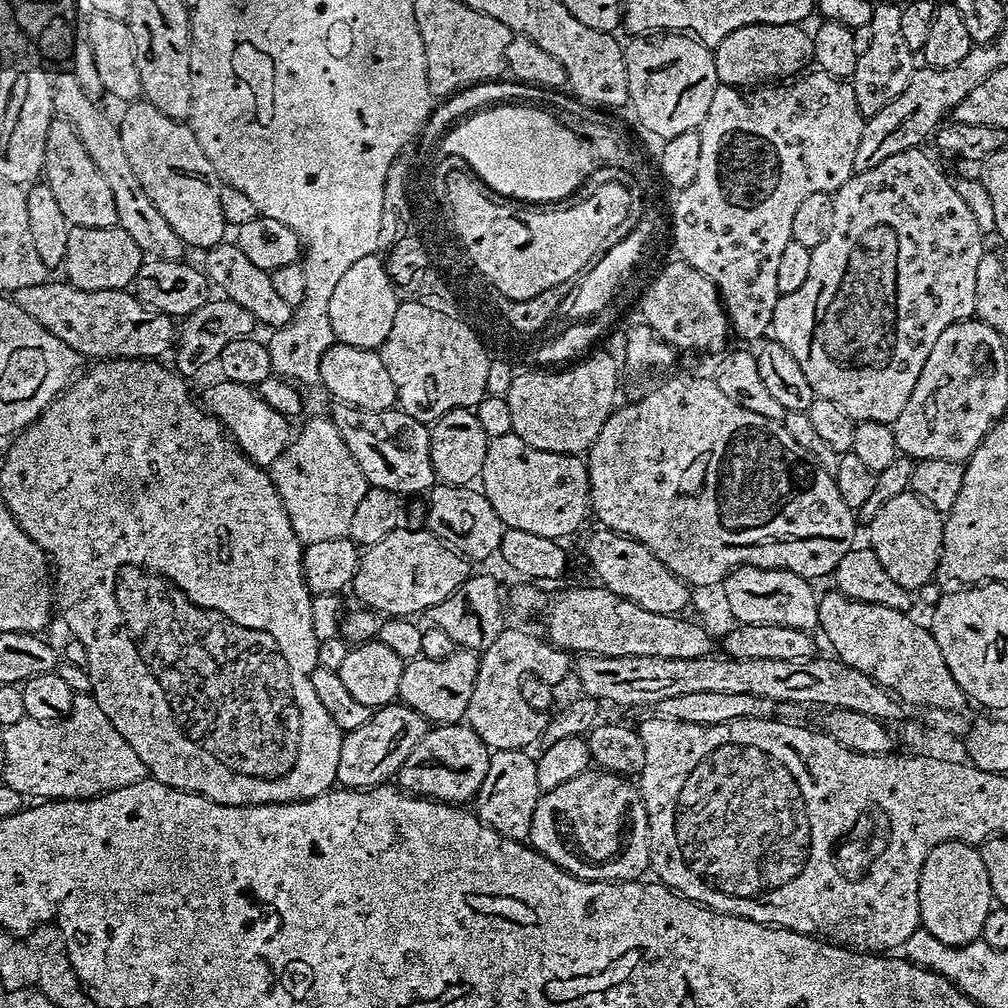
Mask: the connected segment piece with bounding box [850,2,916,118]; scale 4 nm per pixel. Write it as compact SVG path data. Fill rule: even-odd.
M875 3L870 22L873 31L873 41L870 47L858 60L855 74L850 83L855 90L855 102L861 113L867 118L878 114L900 96L901 92L909 85L910 78L916 69L916 54L910 50L903 37L902 31L902 6L894 4Z

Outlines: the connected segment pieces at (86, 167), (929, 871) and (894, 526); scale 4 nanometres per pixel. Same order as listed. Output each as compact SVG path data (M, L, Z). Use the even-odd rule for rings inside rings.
M53 119L46 134L43 179L54 192L55 201L70 225L77 228L117 227L114 194L110 194L110 185L91 161L78 134L64 120Z
M957 840L936 846L922 868L918 902L921 925L930 930L938 942L962 947L981 939L987 915L994 907L994 897L980 848Z
M911 491L890 498L876 517L870 521L872 540L870 546L878 554L878 562L898 586L909 590L924 588L938 572L944 555L944 520L941 513L935 512L925 500Z

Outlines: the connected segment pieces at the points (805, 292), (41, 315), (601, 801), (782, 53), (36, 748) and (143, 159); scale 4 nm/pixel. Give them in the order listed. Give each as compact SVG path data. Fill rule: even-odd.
M923 147L902 150L902 154L893 154L886 162L878 162L865 172L856 172L836 193L834 193L834 227L822 246L812 249L810 258L810 278L802 282L794 294L781 296L774 310L771 335L775 343L786 346L790 354L794 354L794 362L802 366L802 374L806 374L806 382L810 382L813 393L821 400L838 402L846 414L859 422L882 422L893 424L902 414L902 406L910 398L918 378L922 374L922 366L926 366L926 358L930 358L930 350L934 350L934 342L946 330L946 326L954 326L960 320L970 320L976 316L976 287L978 286L978 262L982 262L986 251L985 233L981 232L978 222L974 222L974 214L970 214L970 206L962 202L960 189L955 183L948 181L948 176L924 153Z
M53 279L47 284L38 286L24 286L14 294L14 299L19 308L26 310L38 326L50 330L54 338L66 342L70 350L74 350L82 358L93 356L93 361L101 360L156 360L173 351L178 335L178 324L173 317L164 312L154 312L147 308L131 291L115 288L114 290L82 290L63 279Z
M589 770L578 774L578 778L570 778L570 782L562 782L562 786L558 786L554 790L543 793L541 795L538 806L534 810L534 822L530 826L530 834L528 835L531 847L535 848L550 862L554 862L562 870L566 870L572 876L576 876L579 880L607 880L615 882L617 880L640 880L643 872L646 873L650 868L650 845L648 843L648 815L646 814L646 806L644 799L640 797L639 787L631 779L623 776L617 776L615 772L606 772L603 770Z
M751 24L734 30L734 34L722 38L722 42L714 48L717 81L720 84L728 84L731 88L751 90L757 86L767 85L769 82L784 82L803 73L814 60L812 36L804 33L804 30L798 24Z
M77 695L72 712L68 719L60 721L58 724L44 725L37 720L27 718L17 719L14 726L3 729L2 742L6 746L6 774L2 777L3 783L10 786L10 790L20 793L21 797L36 796L32 798L63 798L66 800L75 800L80 798L91 798L93 796L103 796L106 792L122 790L130 786L133 780L142 780L148 776L147 766L140 761L138 754L118 734L118 730L112 727L109 720L104 719L102 710L98 702L92 699L91 695ZM84 728L88 732L96 732L89 740L84 740ZM44 744L52 748L44 756ZM52 771L54 775L49 778L46 773Z
M132 102L125 108L128 109L125 110L124 117L119 117L118 120L123 149L126 150L127 161L130 162L138 182L142 182L142 190L146 190L146 195L150 197L150 202L158 206L166 222L174 226L174 234L178 234L178 238L182 238L185 245L192 247L193 244L199 250L207 250L221 243L225 239L226 231L220 193L222 181L210 158L206 158L202 151L202 146L198 146L194 130L187 123L166 118L162 110L147 102Z

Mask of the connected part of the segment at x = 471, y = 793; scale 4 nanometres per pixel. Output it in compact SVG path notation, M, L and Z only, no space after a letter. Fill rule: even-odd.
M466 722L433 727L424 735L422 742L410 750L410 758L402 762L398 773L399 787L425 800L463 805L475 798L482 782L486 782L489 755L490 749Z

